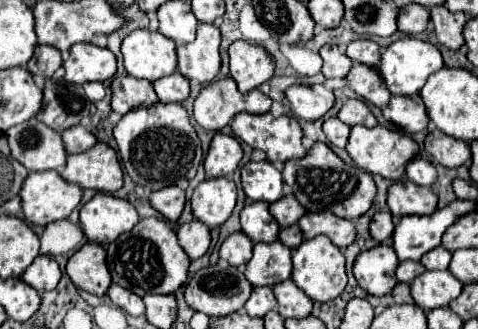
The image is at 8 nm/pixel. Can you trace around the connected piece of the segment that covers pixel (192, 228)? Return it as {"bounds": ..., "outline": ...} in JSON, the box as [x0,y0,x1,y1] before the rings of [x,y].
{"bounds":[178,221,210,259],"outline":[[[190,221],[180,225],[178,229],[178,241],[180,247],[186,251],[190,259],[202,257],[210,247],[210,229],[200,221]]]}

